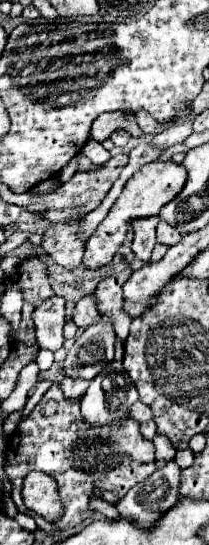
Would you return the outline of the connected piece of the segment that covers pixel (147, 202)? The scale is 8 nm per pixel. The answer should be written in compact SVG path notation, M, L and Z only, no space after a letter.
M165 161L165 163L147 163L139 171L133 173L133 177L125 183L121 197L113 203L107 217L99 223L99 227L93 231L93 235L87 239L87 251L85 251L85 267L91 271L97 271L105 265L109 265L119 251L119 247L125 241L129 223L135 219L147 219L153 215L159 215L159 209L169 203L183 187L185 171L181 165Z

